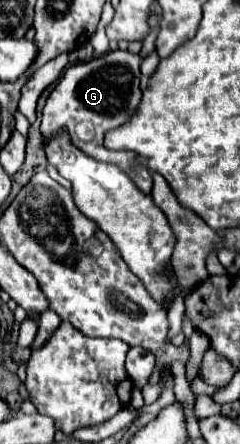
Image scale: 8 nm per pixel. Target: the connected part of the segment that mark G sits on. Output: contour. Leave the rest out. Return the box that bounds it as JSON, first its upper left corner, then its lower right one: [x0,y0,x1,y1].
[40,50,152,194]

